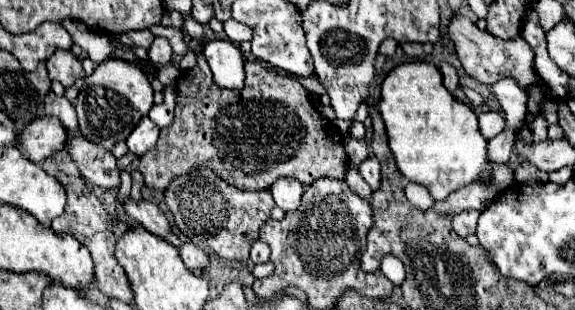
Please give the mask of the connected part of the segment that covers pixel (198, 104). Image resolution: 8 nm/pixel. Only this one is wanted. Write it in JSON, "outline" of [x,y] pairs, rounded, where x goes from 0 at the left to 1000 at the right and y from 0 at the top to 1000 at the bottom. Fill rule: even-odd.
{"outline":[[[344,168],[341,213],[320,232],[306,265],[310,335],[303,394],[278,419],[278,458],[271,484],[243,510],[243,555],[250,561],[257,606],[285,619],[296,600],[299,574],[327,561],[337,542],[365,542],[400,600],[410,600],[417,613],[463,613],[490,568],[515,574],[529,600],[560,568],[591,581],[598,574],[605,510],[595,477],[595,439],[577,394],[560,387],[522,258],[494,232],[473,232],[452,200],[424,200],[424,232],[428,258],[421,290],[383,284],[369,258],[362,200]]]}

